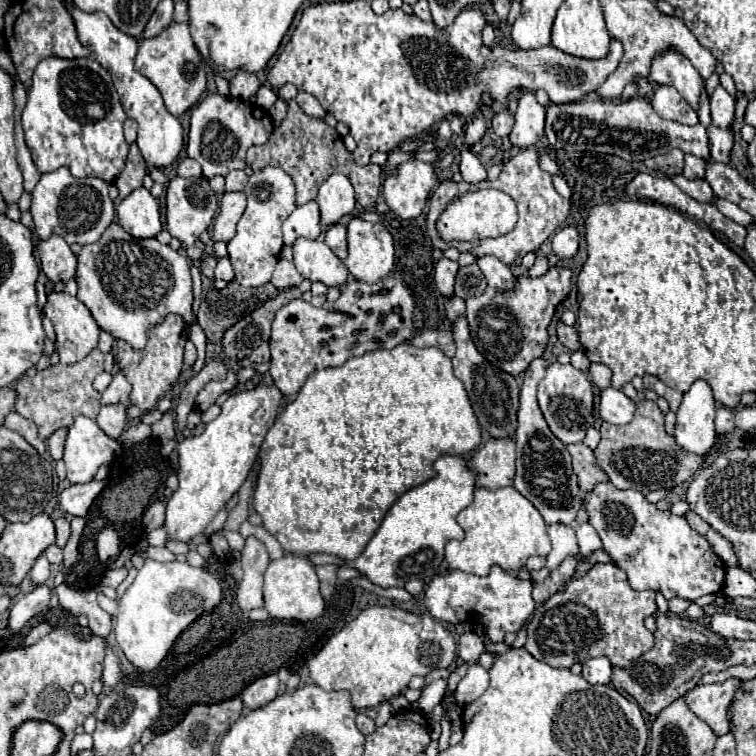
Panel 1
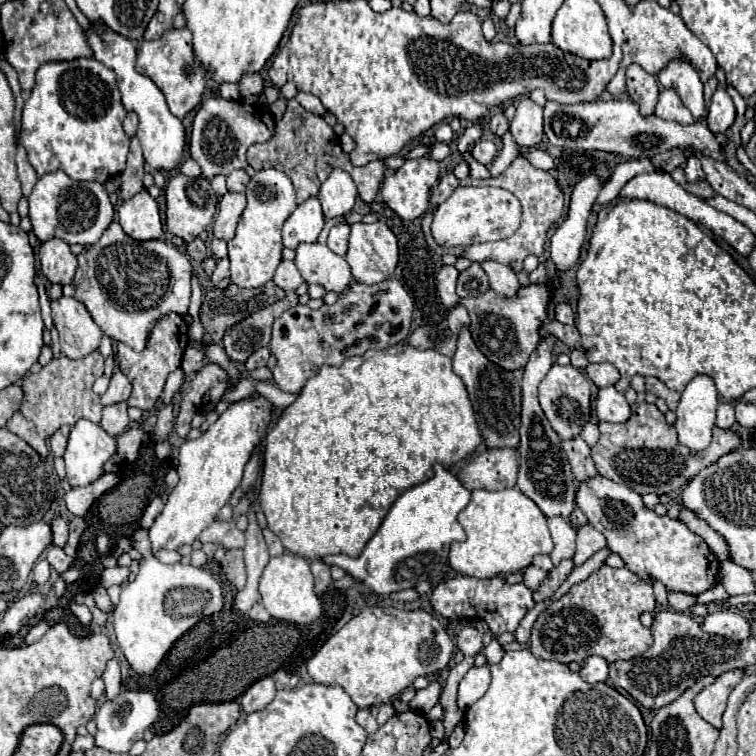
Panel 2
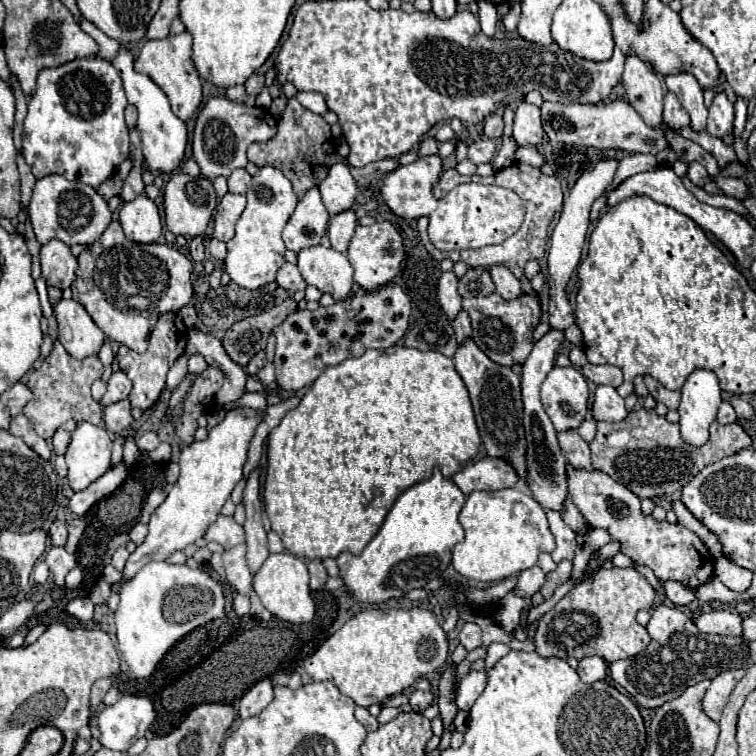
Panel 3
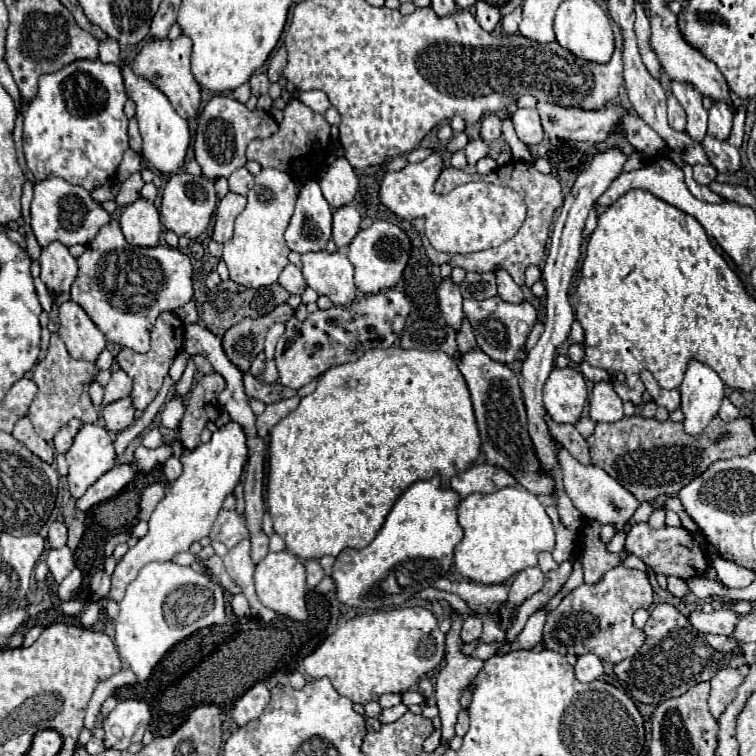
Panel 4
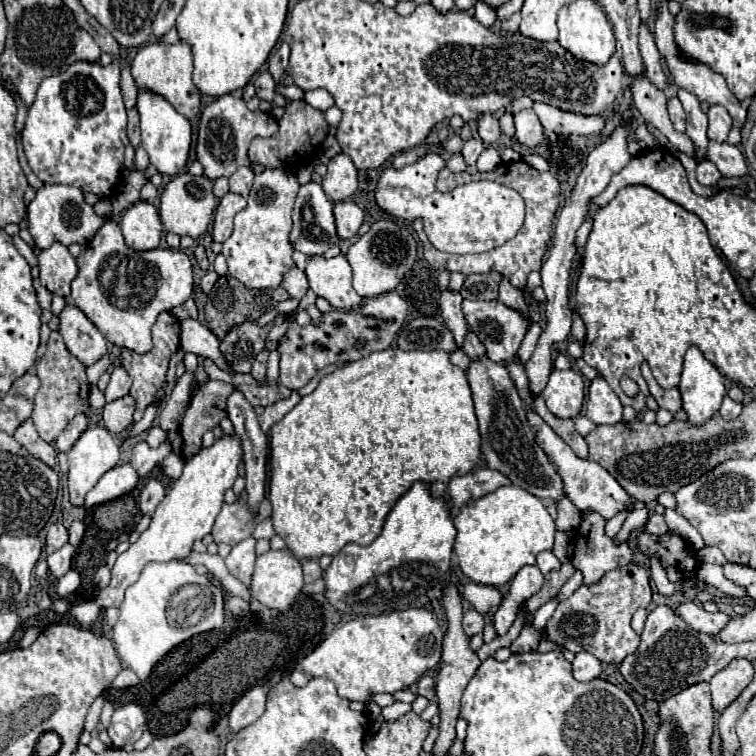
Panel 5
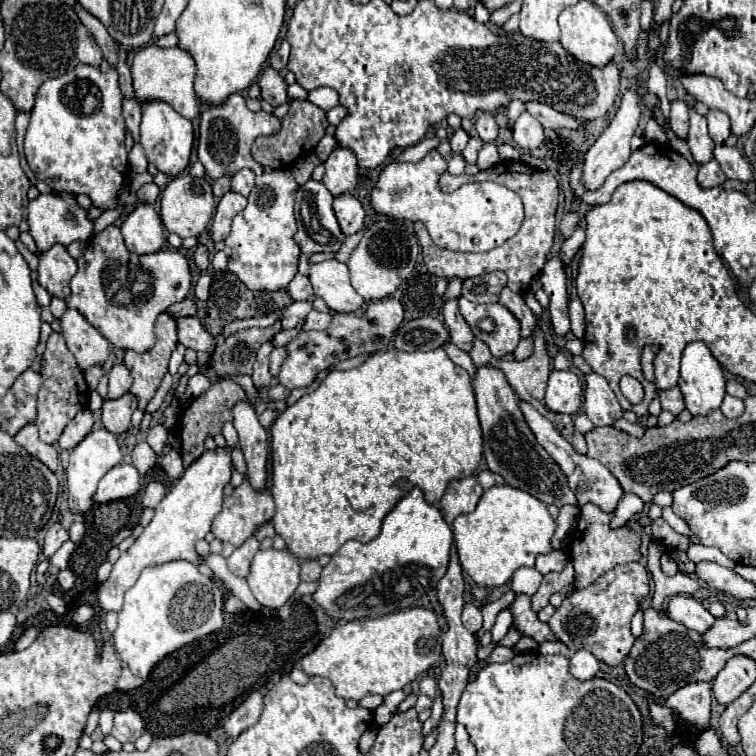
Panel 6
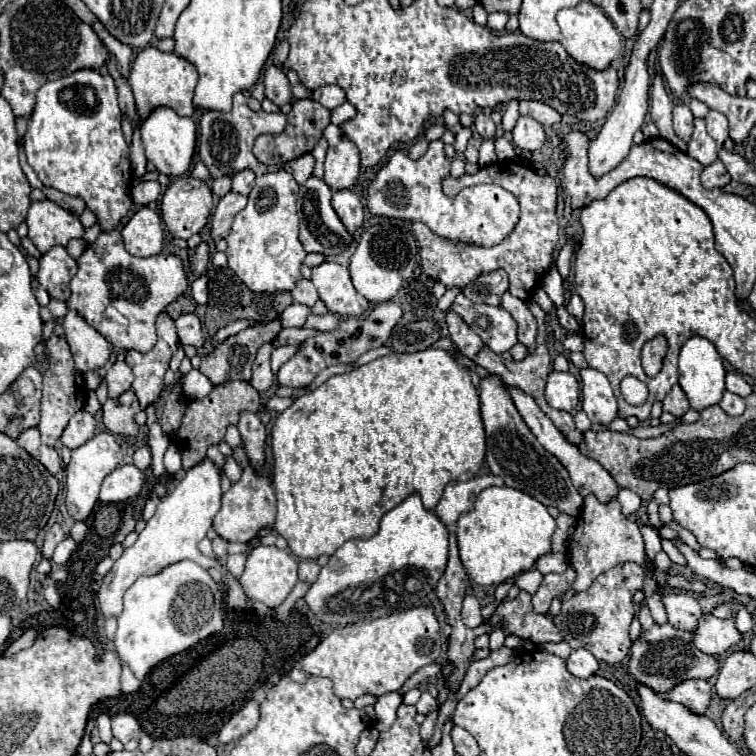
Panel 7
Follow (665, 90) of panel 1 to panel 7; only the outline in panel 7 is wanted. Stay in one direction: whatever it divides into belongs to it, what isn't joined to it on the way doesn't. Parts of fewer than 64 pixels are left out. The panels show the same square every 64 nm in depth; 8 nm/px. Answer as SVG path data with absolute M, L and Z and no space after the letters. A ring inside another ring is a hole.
M682 102L674 104L674 132L680 140L688 142L690 134L694 130L694 116L690 112L690 108Z

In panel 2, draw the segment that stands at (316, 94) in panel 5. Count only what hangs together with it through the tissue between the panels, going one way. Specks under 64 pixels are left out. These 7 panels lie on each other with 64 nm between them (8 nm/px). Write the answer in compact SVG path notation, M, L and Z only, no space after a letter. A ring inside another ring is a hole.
M298 92L296 94L296 100L308 110L308 112L312 112L312 114L316 114L316 116L324 116L326 114L326 108L324 108L324 104L320 102L320 98L318 96L314 96L314 94L306 94L306 92Z

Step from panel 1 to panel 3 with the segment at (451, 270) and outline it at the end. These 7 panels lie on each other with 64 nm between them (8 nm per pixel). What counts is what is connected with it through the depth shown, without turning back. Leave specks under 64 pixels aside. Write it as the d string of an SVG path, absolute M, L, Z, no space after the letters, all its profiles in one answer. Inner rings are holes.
M444 272L440 276L438 282L438 302L444 310L444 314L448 316L448 320L454 320L458 316L458 312L462 310L462 298L458 294L458 280L454 276L454 272Z

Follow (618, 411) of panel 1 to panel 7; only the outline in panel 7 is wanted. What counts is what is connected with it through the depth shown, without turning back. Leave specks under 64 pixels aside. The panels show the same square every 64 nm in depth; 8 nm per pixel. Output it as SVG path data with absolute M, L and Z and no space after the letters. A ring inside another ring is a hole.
M582 368L580 378L582 378L582 408L588 414L588 418L592 422L602 424L614 420L618 416L616 414L618 408L608 378L594 368Z

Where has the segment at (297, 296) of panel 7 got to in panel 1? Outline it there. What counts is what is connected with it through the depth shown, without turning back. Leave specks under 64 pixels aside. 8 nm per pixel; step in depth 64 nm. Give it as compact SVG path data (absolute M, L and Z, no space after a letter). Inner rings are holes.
M280 260L276 270L274 270L274 276L272 276L272 284L278 288L278 290L288 290L288 288L294 288L294 286L300 286L302 282L302 276L298 274L298 270L294 268L294 264L290 260Z

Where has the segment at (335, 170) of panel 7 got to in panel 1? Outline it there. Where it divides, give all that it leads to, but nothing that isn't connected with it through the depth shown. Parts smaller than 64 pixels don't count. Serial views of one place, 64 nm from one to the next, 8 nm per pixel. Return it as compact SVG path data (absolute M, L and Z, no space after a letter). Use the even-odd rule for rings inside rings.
M332 174L318 192L316 202L320 204L322 226L336 224L342 216L350 214L356 206L354 188L344 174Z

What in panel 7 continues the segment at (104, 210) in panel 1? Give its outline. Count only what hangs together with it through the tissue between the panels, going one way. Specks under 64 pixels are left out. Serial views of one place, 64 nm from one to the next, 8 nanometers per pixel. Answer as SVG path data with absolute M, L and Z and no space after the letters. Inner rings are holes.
M52 200L34 202L26 216L28 238L44 254L52 246L66 246L72 238L82 238L84 226L78 216L60 208Z

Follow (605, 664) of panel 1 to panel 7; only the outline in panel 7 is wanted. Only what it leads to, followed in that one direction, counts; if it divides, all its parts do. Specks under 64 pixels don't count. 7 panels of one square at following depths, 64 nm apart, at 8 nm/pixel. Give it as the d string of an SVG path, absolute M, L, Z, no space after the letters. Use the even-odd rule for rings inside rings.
M578 648L578 650L574 650L568 656L566 666L568 666L568 672L572 676L576 676L576 678L588 678L588 676L596 674L598 660L586 648Z

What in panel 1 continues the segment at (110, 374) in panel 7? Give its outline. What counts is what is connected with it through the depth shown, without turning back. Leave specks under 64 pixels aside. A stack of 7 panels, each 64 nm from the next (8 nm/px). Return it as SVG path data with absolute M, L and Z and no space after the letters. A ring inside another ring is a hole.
M116 372L110 386L102 392L102 404L128 404L128 396L132 392L130 382L122 372Z

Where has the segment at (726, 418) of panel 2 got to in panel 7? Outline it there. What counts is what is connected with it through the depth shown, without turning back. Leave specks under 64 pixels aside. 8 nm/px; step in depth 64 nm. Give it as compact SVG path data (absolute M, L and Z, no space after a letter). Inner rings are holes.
M728 390L724 392L724 396L722 396L722 400L720 400L720 406L722 406L722 410L728 412L730 416L740 416L740 414L744 412L744 408L746 408L744 398L738 396L738 394L730 394Z

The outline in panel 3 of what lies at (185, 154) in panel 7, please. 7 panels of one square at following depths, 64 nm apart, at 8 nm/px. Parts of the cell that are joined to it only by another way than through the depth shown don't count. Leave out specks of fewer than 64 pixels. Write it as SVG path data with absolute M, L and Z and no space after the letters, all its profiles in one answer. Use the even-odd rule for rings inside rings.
M120 48L118 56L112 60L112 66L118 70L118 74L124 80L124 92L130 104L138 108L138 132L142 136L142 150L144 150L144 160L152 170L160 172L172 172L182 164L186 144L188 144L188 132L186 124L170 110L170 102L166 94L146 76L134 72L134 56L130 54L128 48Z

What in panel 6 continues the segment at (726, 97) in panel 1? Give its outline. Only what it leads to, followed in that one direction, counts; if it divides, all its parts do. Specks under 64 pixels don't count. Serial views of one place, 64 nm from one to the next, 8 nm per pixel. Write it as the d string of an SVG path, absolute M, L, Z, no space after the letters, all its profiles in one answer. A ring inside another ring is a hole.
M710 110L706 114L708 120L708 134L716 144L724 144L724 140L730 136L730 118L728 114L720 110Z

